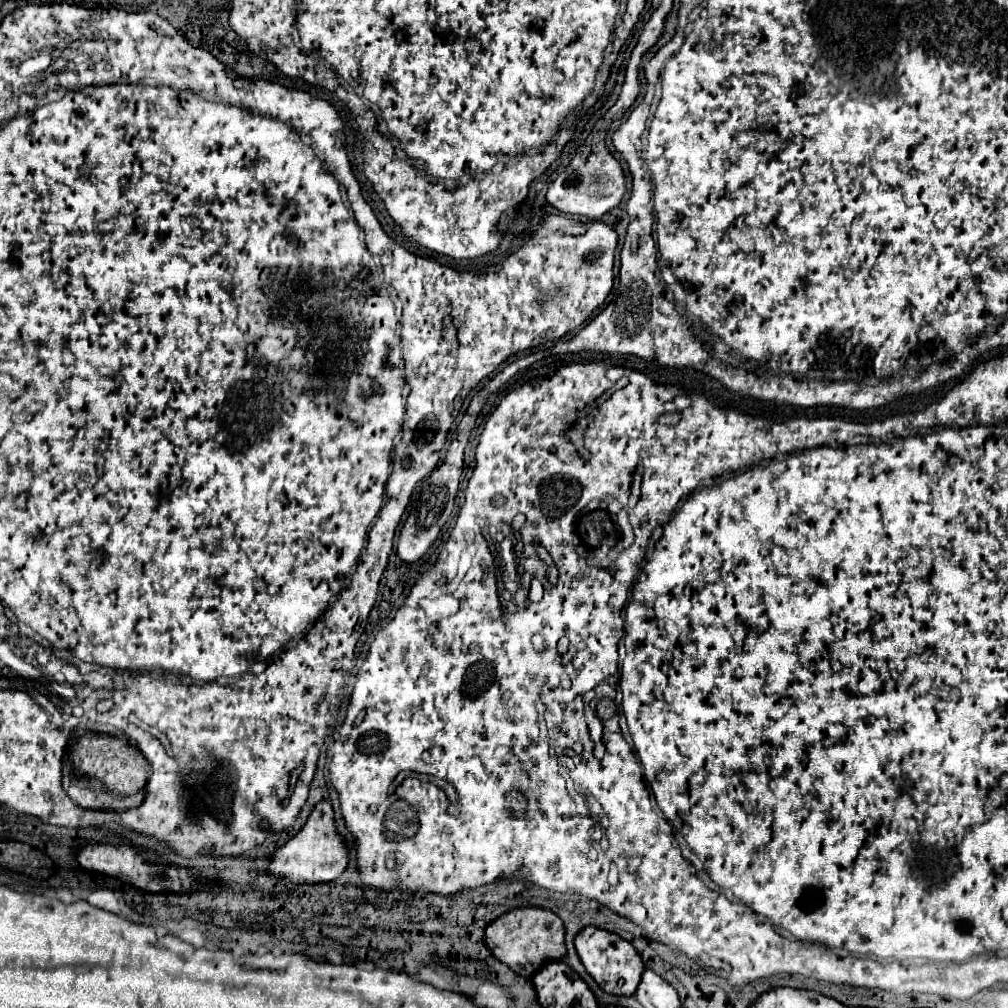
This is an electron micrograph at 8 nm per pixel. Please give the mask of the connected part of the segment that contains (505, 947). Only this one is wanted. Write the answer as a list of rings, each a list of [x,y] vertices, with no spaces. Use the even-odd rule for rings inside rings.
[[[534,905],[528,907],[516,907],[496,921],[492,921],[486,927],[486,947],[492,951],[492,955],[506,963],[512,971],[516,971],[522,977],[532,977],[536,969],[540,969],[550,959],[562,959],[566,953],[564,947],[564,923],[558,915],[554,915],[548,909],[540,909]]]

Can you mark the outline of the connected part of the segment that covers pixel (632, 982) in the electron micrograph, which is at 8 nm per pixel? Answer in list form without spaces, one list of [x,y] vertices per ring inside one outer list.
[[[590,925],[590,927],[584,927],[576,935],[574,943],[576,943],[578,957],[584,963],[586,971],[594,977],[594,981],[604,991],[614,993],[614,995],[632,995],[636,991],[644,963],[642,963],[640,955],[636,953],[636,949],[626,939],[622,939],[616,933],[610,933],[610,931],[604,931],[604,929]]]

